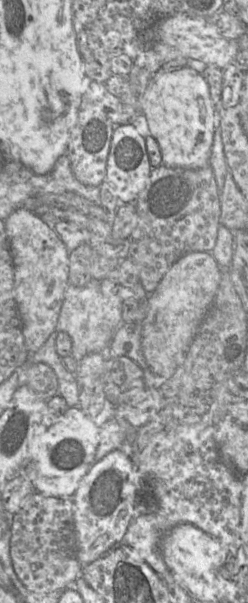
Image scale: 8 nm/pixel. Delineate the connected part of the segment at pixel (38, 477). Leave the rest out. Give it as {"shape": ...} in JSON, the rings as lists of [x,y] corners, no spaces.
{"shape":[[[78,406],[70,407],[32,444],[24,472],[35,492],[47,497],[69,497],[93,466],[99,444],[100,428]]]}

